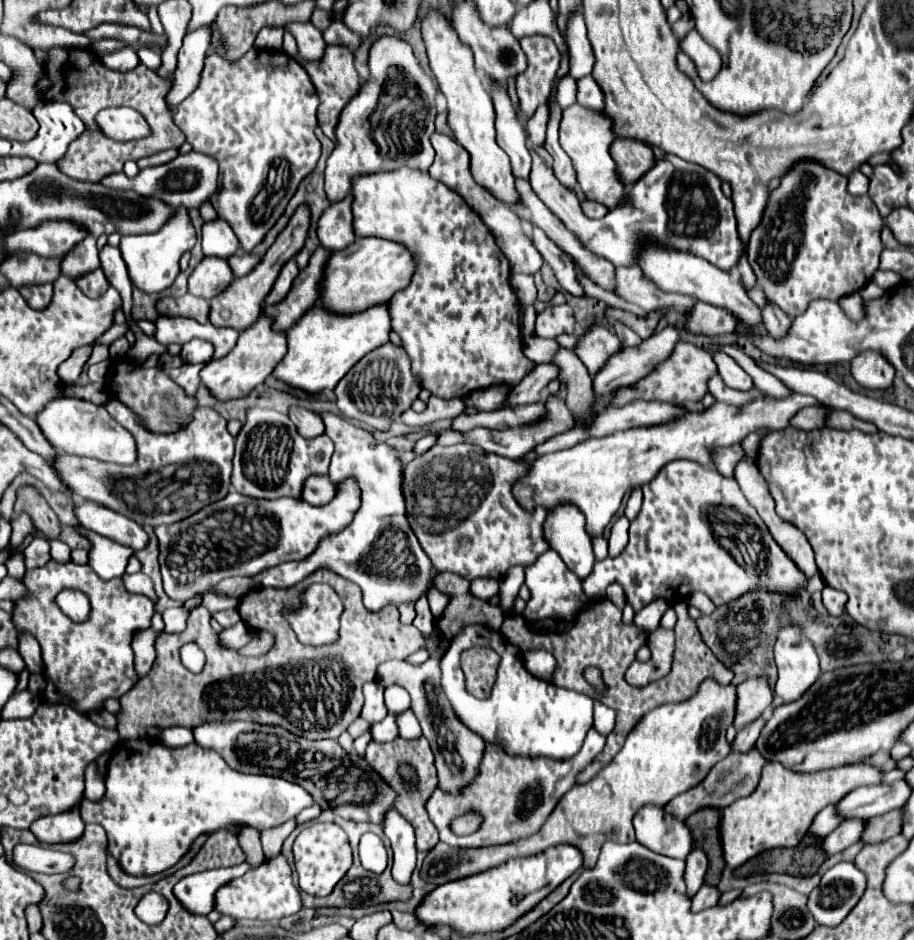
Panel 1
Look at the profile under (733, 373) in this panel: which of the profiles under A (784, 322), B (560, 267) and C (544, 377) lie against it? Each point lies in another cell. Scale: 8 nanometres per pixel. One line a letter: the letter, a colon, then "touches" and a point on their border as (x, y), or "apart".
A: apart
B: apart
C: apart

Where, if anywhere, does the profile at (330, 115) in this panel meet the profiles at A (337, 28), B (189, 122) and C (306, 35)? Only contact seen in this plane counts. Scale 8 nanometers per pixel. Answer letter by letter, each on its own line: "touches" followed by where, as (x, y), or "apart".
A: touches (336, 44)
B: touches (310, 78)
C: touches (319, 59)

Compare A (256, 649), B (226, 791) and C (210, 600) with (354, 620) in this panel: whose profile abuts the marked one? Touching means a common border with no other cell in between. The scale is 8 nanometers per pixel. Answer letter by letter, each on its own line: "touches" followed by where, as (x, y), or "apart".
A: touches (267, 651)
B: touches (132, 738)
C: touches (207, 608)

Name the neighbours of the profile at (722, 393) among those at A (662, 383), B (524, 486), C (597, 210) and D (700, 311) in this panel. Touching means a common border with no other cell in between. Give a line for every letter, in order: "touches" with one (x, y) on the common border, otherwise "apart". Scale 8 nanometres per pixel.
A: touches (708, 380)
B: touches (742, 404)
C: apart
D: apart

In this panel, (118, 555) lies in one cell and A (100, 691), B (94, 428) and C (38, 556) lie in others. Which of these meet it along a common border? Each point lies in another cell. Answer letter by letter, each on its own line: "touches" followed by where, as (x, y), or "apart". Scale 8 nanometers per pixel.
A: touches (100, 576)
B: apart
C: apart

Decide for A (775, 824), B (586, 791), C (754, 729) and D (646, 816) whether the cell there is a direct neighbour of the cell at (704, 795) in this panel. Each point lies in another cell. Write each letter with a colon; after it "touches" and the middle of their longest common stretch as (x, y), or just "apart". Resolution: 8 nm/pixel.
A: touches (749, 793)
B: touches (698, 783)
C: touches (743, 751)
D: touches (674, 814)

